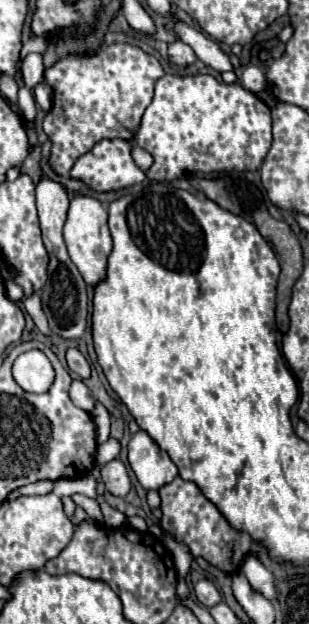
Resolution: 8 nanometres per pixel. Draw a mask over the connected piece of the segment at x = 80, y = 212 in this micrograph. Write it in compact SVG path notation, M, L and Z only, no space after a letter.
M76 195L70 201L68 219L64 225L64 241L66 241L72 263L78 267L80 275L90 287L96 287L100 281L106 279L106 261L112 251L112 237L108 229L108 211L98 199Z

